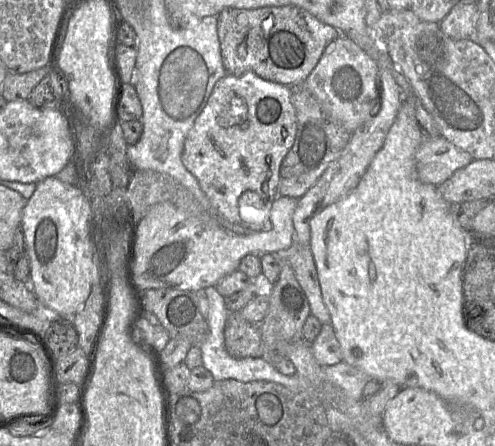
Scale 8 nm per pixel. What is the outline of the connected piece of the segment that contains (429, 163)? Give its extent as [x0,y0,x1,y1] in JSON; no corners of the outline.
[416,136,474,186]

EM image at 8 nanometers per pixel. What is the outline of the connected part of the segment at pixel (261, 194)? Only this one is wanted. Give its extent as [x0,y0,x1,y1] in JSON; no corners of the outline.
[182,70,297,231]

